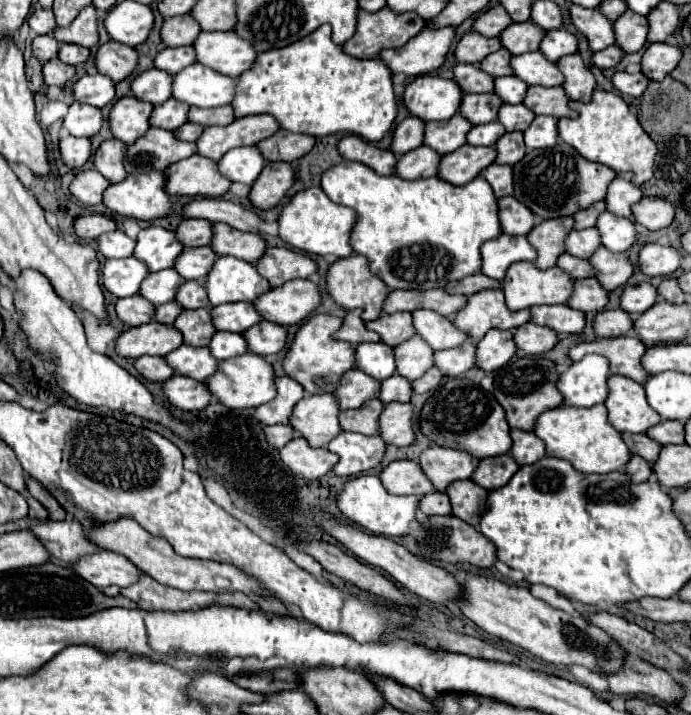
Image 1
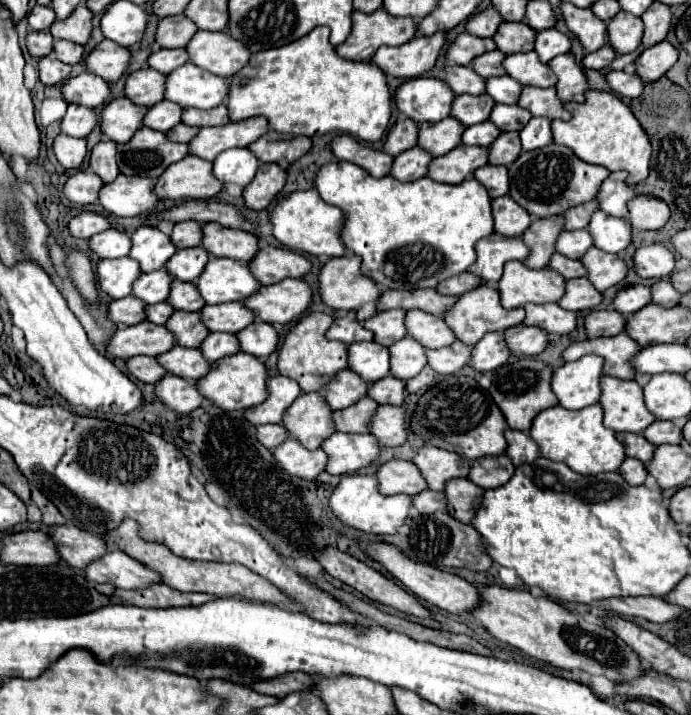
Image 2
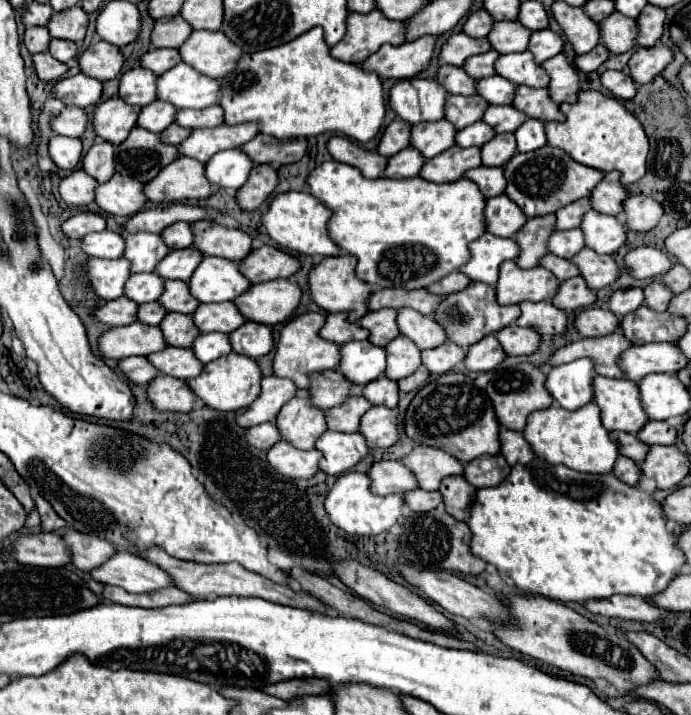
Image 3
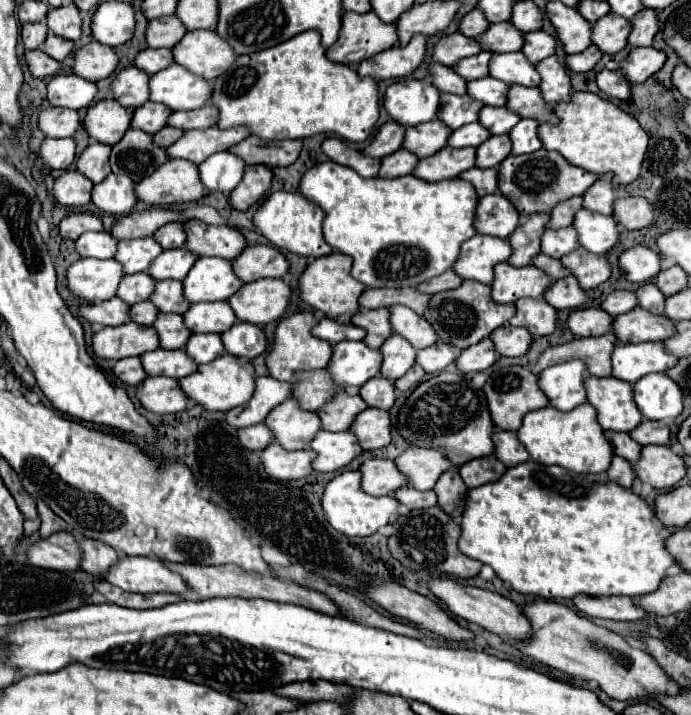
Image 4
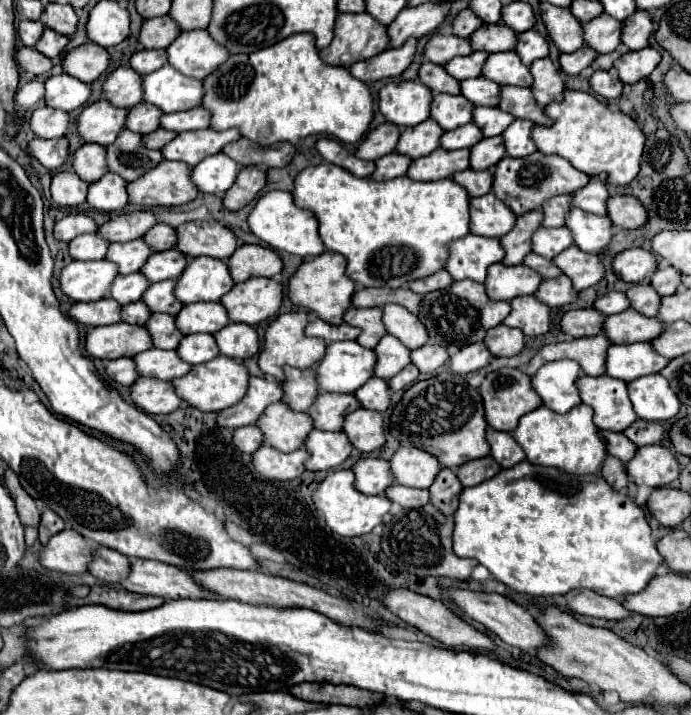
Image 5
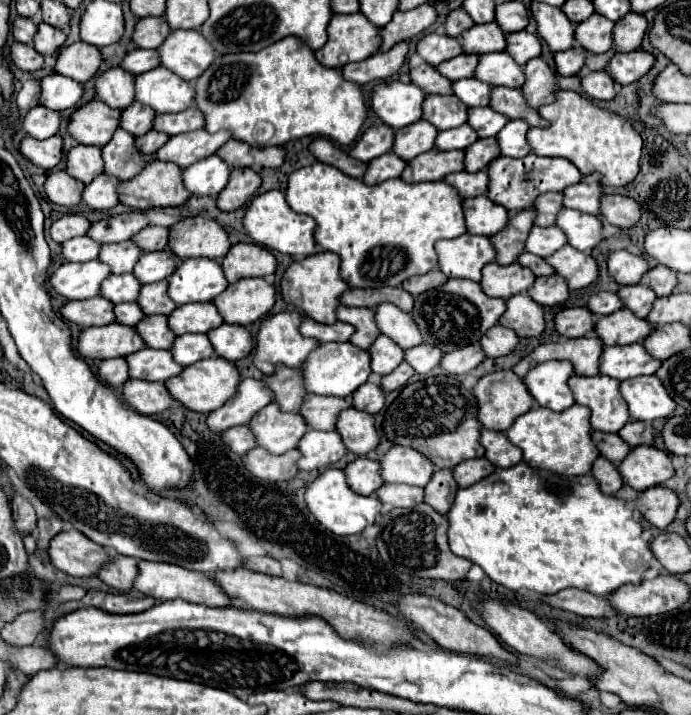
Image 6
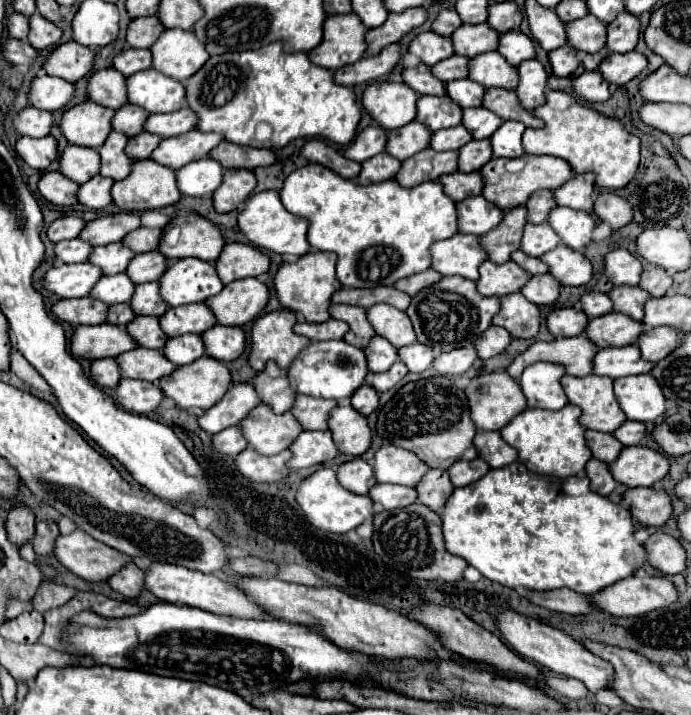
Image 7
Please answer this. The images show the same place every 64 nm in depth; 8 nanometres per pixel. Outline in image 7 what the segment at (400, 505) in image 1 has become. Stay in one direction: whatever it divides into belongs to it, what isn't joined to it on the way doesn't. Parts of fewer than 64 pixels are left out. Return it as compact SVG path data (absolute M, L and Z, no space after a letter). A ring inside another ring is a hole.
M318 468L310 476L306 476L298 484L296 502L298 502L300 510L302 510L302 514L306 516L306 520L314 528L326 530L326 532L334 532L334 534L350 532L358 524L362 524L366 518L374 516L372 500L368 496L358 496L358 494L352 494L346 488L342 488L340 482L336 480L336 472L332 468Z

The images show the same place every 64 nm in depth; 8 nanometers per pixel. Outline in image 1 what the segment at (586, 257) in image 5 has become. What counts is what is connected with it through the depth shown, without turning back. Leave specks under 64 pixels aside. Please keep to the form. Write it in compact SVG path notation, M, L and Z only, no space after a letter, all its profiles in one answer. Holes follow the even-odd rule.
M598 248L588 258L588 262L594 266L596 280L600 282L600 286L604 290L614 290L614 288L626 284L626 280L634 272L628 256L616 254L616 252L608 252L606 248Z

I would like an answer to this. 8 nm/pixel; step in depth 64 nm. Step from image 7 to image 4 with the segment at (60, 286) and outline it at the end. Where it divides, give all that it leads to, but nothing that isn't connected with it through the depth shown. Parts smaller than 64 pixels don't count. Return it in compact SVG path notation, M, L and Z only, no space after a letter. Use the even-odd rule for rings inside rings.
M80 258L66 270L68 290L88 302L104 302L116 296L116 284L124 276L116 260Z

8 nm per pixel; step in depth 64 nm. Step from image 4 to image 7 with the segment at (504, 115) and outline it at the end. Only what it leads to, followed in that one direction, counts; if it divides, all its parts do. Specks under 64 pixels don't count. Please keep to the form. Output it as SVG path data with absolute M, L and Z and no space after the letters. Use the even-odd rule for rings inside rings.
M482 106L462 110L462 126L472 134L474 140L490 138L492 132L496 132L496 128L500 124L502 124L502 120L498 116L494 116L494 112L488 112Z

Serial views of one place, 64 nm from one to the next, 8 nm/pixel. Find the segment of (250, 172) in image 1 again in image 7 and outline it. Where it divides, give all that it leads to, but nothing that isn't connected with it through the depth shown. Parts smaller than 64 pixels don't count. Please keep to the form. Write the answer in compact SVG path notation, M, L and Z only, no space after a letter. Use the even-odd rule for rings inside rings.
M204 158L180 168L176 172L176 184L184 196L212 196L222 180L222 174L224 168L216 160Z

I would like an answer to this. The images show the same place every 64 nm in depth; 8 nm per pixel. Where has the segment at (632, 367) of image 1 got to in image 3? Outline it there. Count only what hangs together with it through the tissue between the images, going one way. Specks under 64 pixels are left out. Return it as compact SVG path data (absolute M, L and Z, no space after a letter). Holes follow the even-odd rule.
M616 330L604 338L582 338L582 340L576 340L572 344L558 348L548 358L544 368L572 362L578 358L590 358L594 362L596 374L608 376L608 378L622 378L622 372L616 364L616 358L626 348L630 348L630 342L624 338L624 334L620 330Z

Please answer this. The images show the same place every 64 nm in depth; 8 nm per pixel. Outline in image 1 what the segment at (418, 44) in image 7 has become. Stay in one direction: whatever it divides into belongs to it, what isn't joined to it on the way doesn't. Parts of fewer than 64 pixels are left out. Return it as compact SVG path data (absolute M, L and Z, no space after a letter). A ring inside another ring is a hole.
M468 32L456 44L454 58L456 62L476 64L476 62L482 62L490 52L496 52L500 48L502 44L498 38L486 38L486 36L480 36L478 32Z

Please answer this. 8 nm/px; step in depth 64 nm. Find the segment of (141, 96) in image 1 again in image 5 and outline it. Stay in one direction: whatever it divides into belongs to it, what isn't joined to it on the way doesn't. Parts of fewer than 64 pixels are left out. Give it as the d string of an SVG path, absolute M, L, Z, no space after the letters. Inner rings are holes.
M116 68L110 72L104 82L104 96L116 108L132 108L140 102L140 80L142 76L132 72L130 68Z

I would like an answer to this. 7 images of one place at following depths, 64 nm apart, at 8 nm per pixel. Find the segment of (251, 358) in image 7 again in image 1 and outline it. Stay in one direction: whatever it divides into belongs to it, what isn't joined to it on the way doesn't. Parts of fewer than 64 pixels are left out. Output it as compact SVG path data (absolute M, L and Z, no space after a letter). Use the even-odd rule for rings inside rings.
M312 314L296 332L284 360L282 368L286 376L294 378L308 394L316 392L334 392L340 376L354 366L354 348L352 344L344 344L332 338L332 332L340 328L342 318L328 316L328 314Z

